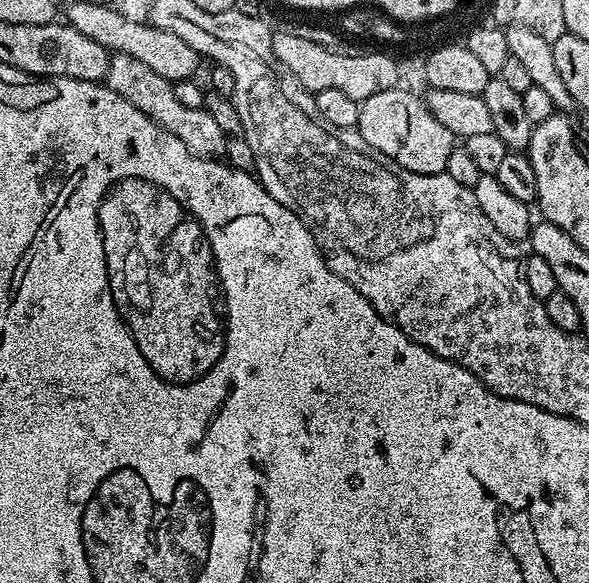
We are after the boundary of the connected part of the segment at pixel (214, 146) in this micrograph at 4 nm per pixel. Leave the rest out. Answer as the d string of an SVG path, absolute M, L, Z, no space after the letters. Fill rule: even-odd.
M125 53L110 56L109 70L104 84L108 85L111 91L123 95L123 99L127 99L127 103L131 103L131 107L143 111L143 115L147 115L156 125L163 127L163 131L175 135L175 139L179 139L179 143L183 143L183 147L187 147L187 151L200 157L217 159L222 156L227 137L221 133L215 119L205 108L183 107L183 103L179 103L179 99L175 99L175 91L171 82L155 75L155 71L151 71L151 67L139 63L139 59L131 59Z

